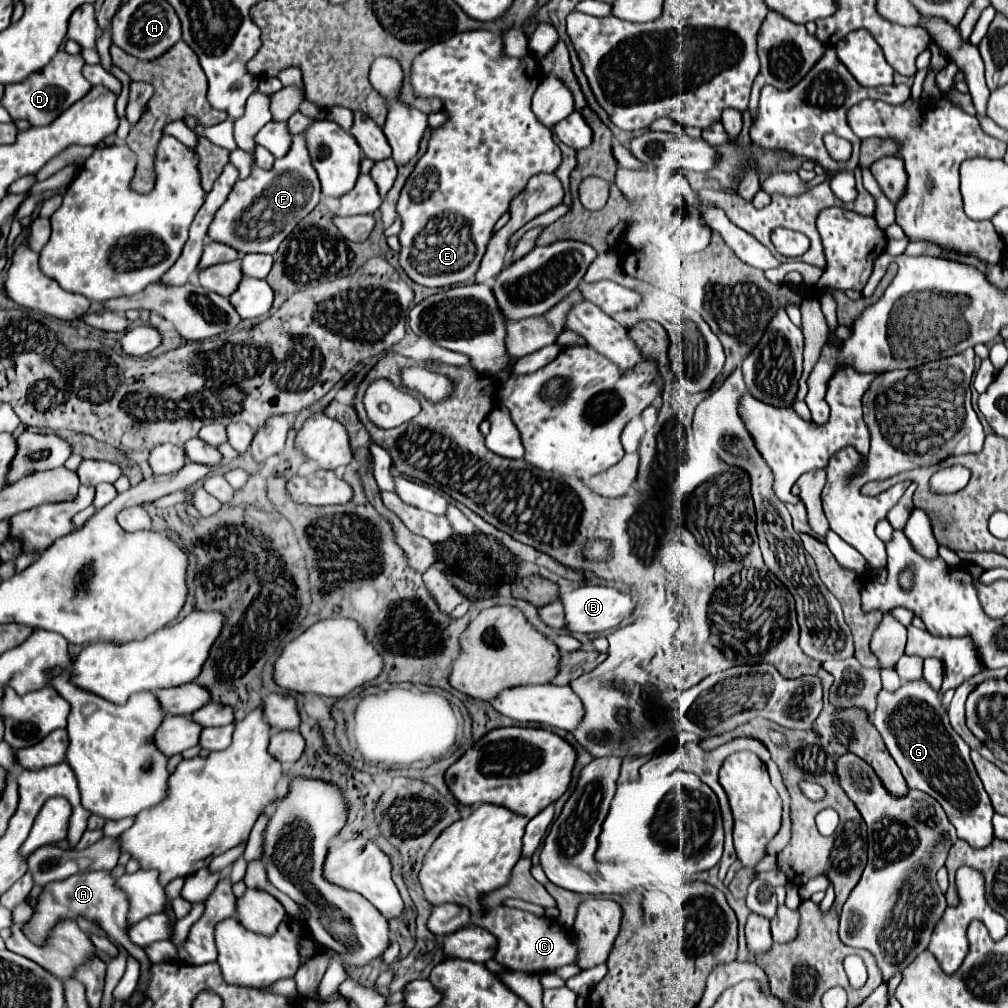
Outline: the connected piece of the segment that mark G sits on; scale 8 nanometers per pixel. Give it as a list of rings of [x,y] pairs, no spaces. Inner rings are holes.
[[[926,680],[906,682],[896,692],[880,690],[870,720],[878,728],[886,750],[898,764],[908,786],[922,790],[940,802],[954,824],[958,838],[964,838],[974,848],[988,846],[994,836],[994,810],[970,760],[970,746],[950,726],[938,692],[934,692]]]

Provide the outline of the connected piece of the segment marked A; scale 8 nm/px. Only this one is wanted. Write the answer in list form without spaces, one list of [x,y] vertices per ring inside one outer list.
[[[88,872],[88,874],[72,874],[64,880],[56,880],[50,882],[42,888],[38,902],[34,906],[34,914],[32,918],[26,922],[26,926],[22,928],[24,934],[34,942],[34,944],[46,944],[52,928],[62,922],[62,920],[72,920],[76,922],[78,918],[86,918],[90,922],[96,922],[106,934],[110,934],[112,940],[116,940],[118,944],[122,944],[130,954],[134,954],[134,958],[140,960],[142,968],[148,970],[150,960],[146,958],[144,950],[134,946],[126,934],[126,916],[128,916],[128,896],[120,890],[120,886],[116,886],[116,878],[110,872]]]

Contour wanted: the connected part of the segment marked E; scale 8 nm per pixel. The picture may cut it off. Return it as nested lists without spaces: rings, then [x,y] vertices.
[[[466,30],[430,46],[412,62],[412,84],[417,96],[438,96],[444,102],[446,124],[432,130],[426,154],[408,176],[396,212],[402,220],[400,266],[422,286],[448,288],[472,278],[486,252],[496,220],[508,212],[510,200],[520,194],[526,182],[540,172],[556,172],[562,152],[552,140],[552,130],[530,110],[532,94],[542,80],[542,68],[534,54],[504,58],[502,40],[490,30]]]

